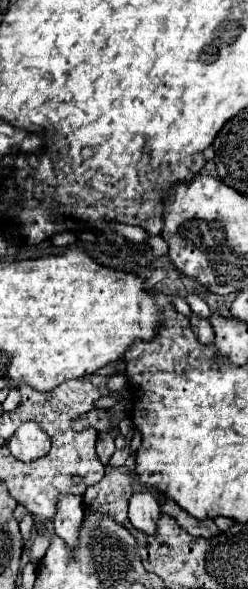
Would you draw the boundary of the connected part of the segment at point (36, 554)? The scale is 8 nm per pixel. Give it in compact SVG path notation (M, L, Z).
M37 535L37 539L35 539L35 541L33 541L33 545L31 545L29 561L37 565L37 563L43 559L43 555L45 555L47 547L49 547L49 539L47 539L47 537L43 537L43 535Z

